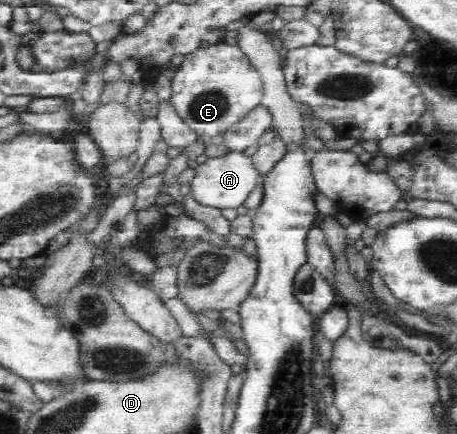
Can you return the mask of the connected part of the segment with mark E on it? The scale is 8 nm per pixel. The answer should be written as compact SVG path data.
M225 42L200 48L199 50L193 51L191 54L185 56L184 61L177 68L175 68L173 73L170 75L170 79L172 81L172 93L170 96L171 104L175 107L178 115L187 123L187 126L192 128L198 136L203 136L205 140L208 140L211 136L222 135L225 130L234 127L237 122L245 116L245 114L251 113L253 108L260 104L264 91L264 86L258 70L251 64L251 61L247 58L247 56L243 54L243 51L239 48L239 45L231 45Z

